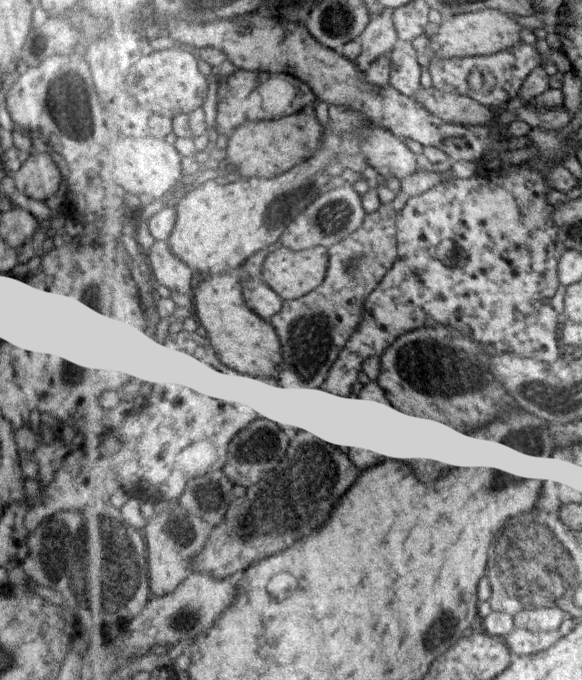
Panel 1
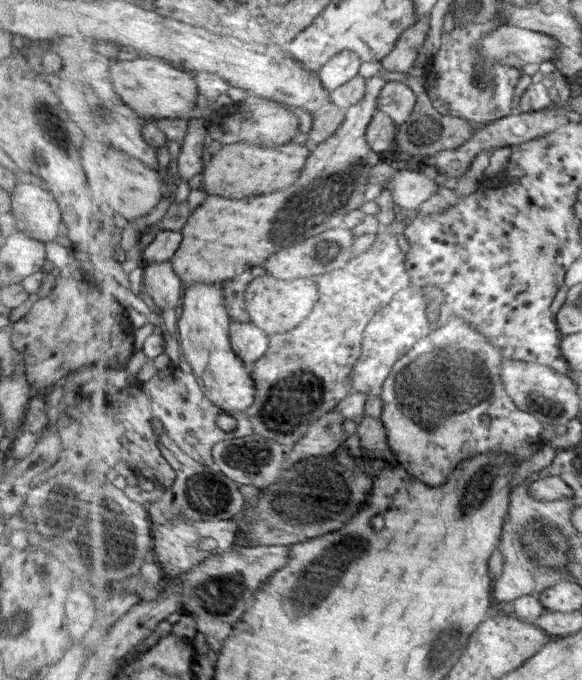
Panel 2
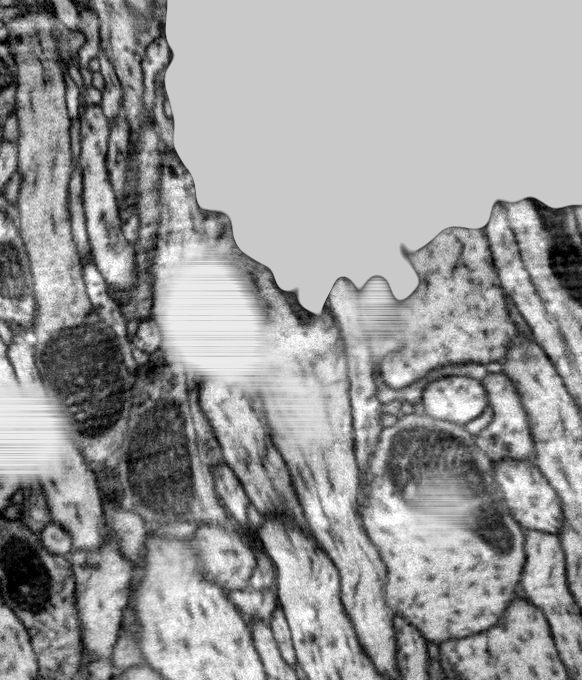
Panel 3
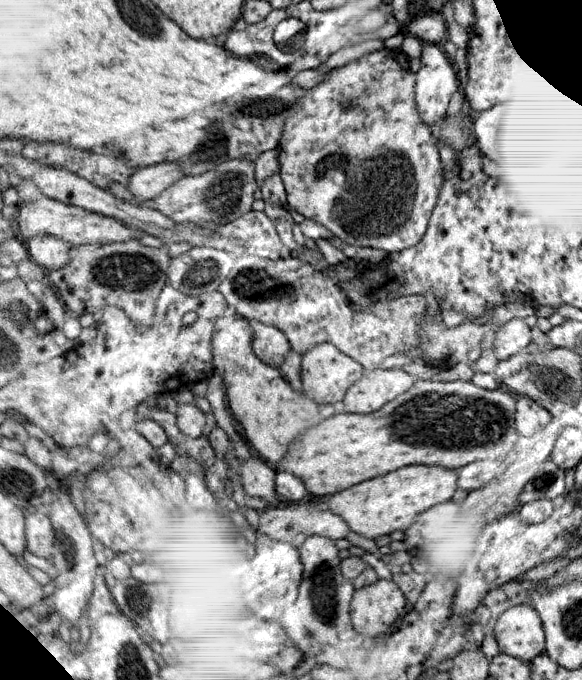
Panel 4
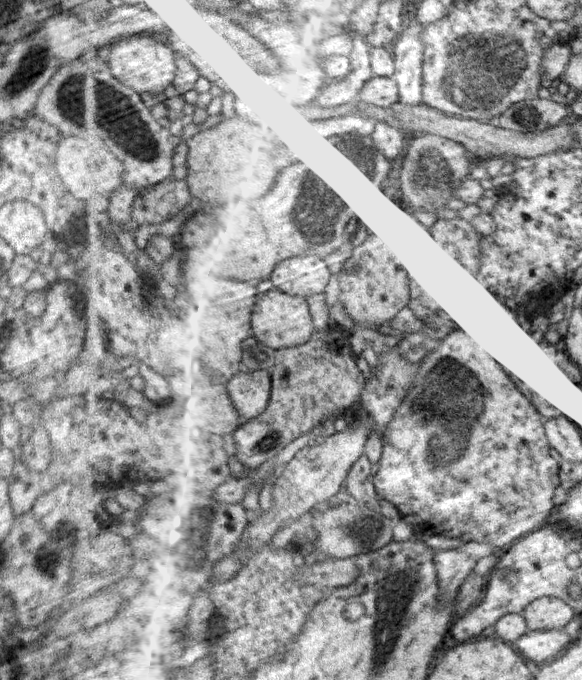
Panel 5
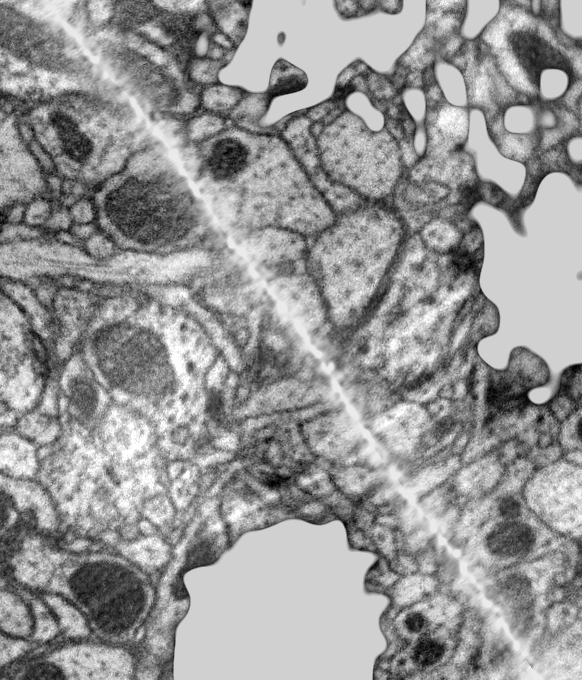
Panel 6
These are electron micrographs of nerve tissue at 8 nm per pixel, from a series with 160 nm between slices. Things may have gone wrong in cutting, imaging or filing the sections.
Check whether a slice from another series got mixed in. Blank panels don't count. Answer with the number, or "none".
3

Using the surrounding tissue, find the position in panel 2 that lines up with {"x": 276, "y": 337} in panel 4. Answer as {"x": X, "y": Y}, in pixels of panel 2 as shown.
{"x": 258, "y": 367}

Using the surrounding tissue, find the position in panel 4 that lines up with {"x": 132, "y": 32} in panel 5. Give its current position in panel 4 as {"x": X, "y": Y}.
{"x": 399, "y": 653}

